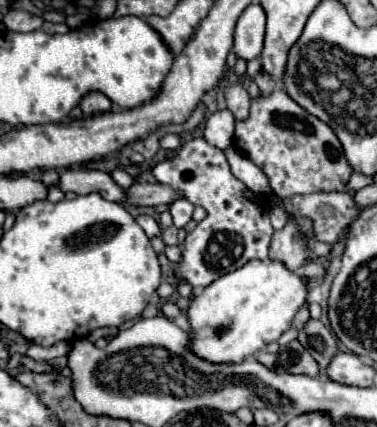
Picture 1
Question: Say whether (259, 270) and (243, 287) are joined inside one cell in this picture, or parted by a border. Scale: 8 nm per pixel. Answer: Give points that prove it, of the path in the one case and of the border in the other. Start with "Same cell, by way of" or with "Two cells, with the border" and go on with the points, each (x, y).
Same cell, by way of (250, 278)

